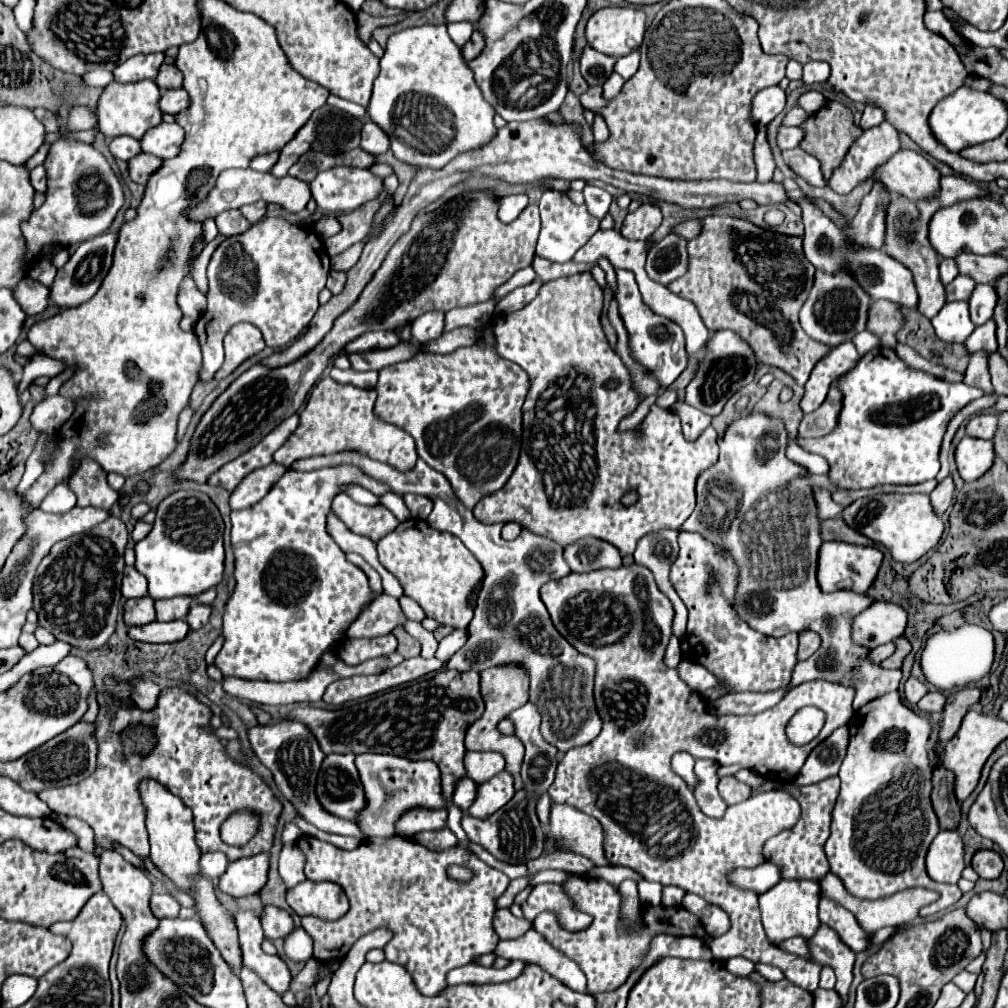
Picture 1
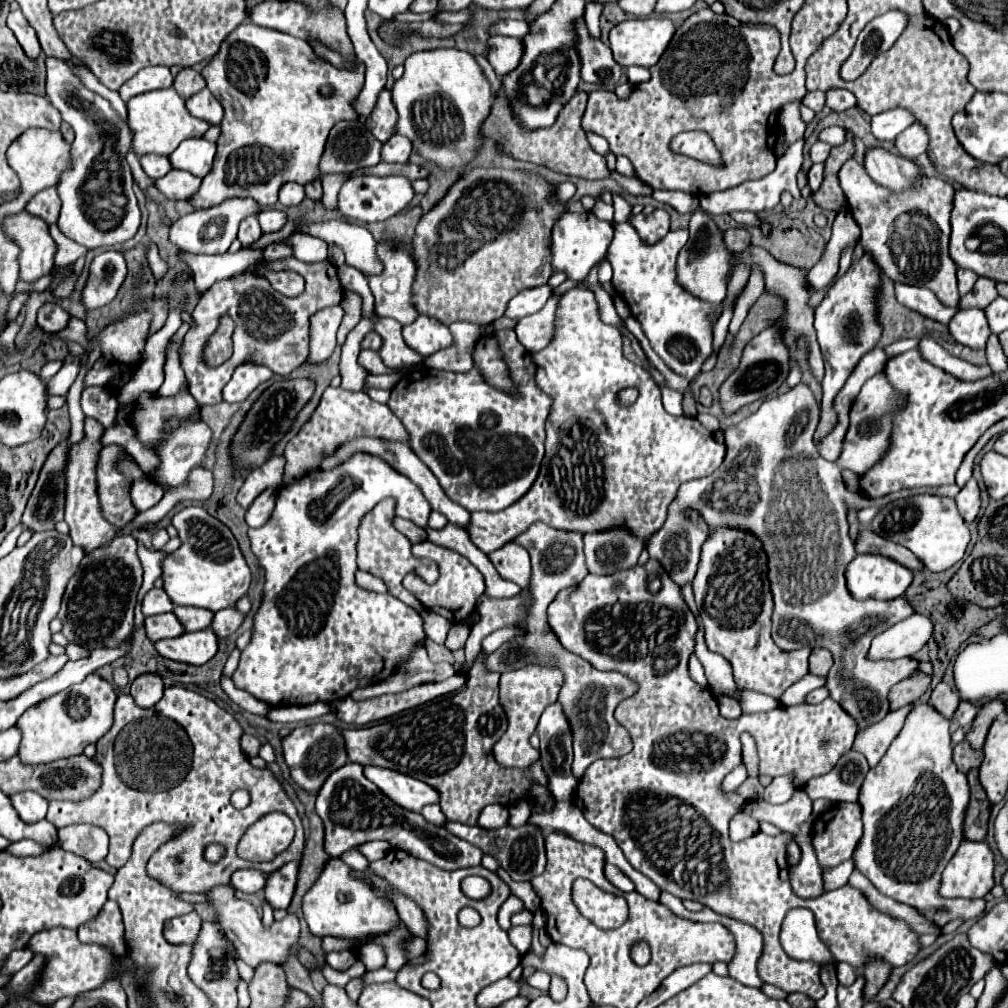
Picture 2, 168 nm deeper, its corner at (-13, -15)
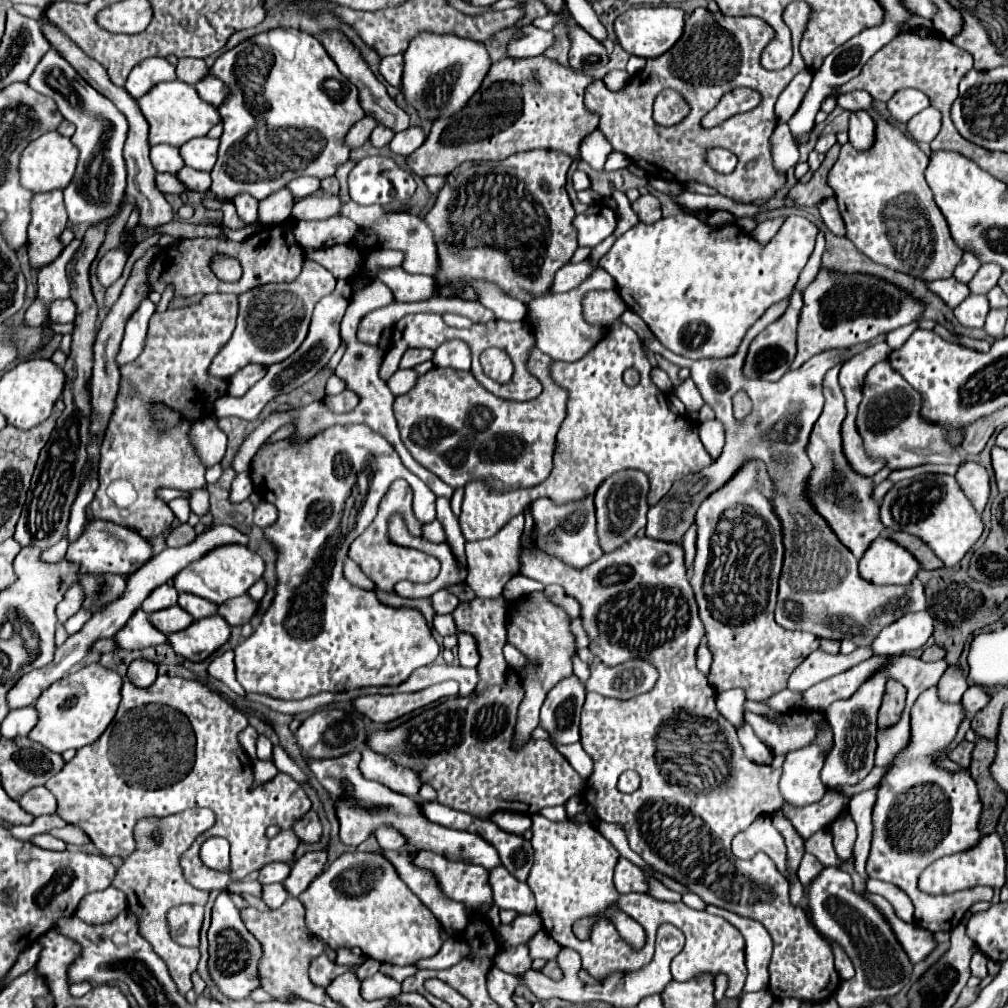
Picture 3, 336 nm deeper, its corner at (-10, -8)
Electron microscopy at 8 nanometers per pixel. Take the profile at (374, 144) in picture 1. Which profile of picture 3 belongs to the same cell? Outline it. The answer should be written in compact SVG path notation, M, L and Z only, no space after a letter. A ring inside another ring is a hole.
M408 127L406 131L400 131L394 135L394 139L388 143L390 151L396 155L410 155L424 143L424 133L420 127Z

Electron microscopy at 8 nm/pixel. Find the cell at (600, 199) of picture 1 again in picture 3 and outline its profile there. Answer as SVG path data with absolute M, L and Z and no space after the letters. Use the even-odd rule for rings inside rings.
M598 129L594 133L590 133L580 145L582 159L596 171L604 169L604 163L606 163L606 157L610 151L612 151L610 143L606 141L606 137L602 137L602 133L598 133Z

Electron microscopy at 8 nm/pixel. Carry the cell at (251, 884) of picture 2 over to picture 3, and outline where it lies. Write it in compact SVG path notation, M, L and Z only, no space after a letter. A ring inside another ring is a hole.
M268 863L260 869L260 875L258 875L258 881L262 885L268 885L268 883L278 883L278 881L284 881L290 873L290 865L288 863Z

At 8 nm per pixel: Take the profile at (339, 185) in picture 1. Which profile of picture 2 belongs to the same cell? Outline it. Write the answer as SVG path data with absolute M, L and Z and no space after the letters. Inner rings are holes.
M351 176L339 192L339 210L363 223L383 222L409 206L415 192L405 176Z

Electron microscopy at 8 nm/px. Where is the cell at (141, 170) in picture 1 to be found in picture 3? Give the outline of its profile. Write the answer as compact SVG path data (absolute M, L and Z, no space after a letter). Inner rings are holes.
M182 167L176 173L176 177L190 191L208 191L208 187L210 187L210 173L206 173L206 171L198 171L198 169L192 169L192 167Z

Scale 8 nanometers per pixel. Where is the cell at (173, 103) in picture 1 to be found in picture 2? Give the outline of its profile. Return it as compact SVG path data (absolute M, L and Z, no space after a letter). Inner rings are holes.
M203 88L201 92L187 98L187 108L189 108L189 112L193 116L199 116L199 118L211 122L213 126L217 126L221 122L221 118L223 118L221 102L207 88Z

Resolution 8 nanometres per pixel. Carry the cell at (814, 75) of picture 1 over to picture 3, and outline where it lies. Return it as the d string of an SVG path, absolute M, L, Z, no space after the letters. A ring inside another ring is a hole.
M866 91L842 93L836 97L836 103L850 111L866 109L874 117L878 129L874 149L860 152L849 142L842 145L838 161L828 173L828 185L836 193L846 237L866 257L884 267L922 281L950 279L964 251L950 237L948 223L926 183L924 173L930 159L906 133L886 123L870 109L872 97Z

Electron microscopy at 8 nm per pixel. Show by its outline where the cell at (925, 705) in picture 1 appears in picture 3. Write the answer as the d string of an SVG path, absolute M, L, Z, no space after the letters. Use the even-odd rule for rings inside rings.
M972 685L972 687L968 687L968 691L962 697L962 705L970 715L976 715L986 705L988 699L990 699L990 695L982 687Z

